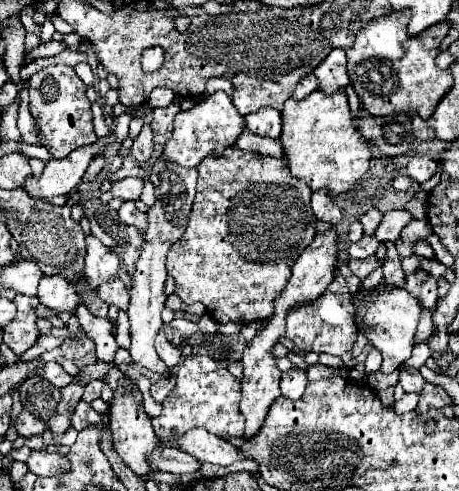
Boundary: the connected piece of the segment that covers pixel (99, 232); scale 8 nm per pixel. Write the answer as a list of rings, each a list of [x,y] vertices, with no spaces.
[[[85,182],[83,192],[93,192],[91,200],[83,200],[85,214],[91,222],[91,232],[119,256],[125,272],[133,276],[133,266],[139,260],[139,252],[143,248],[143,234],[131,226],[123,226],[117,212],[107,204],[99,202],[99,182]]]

